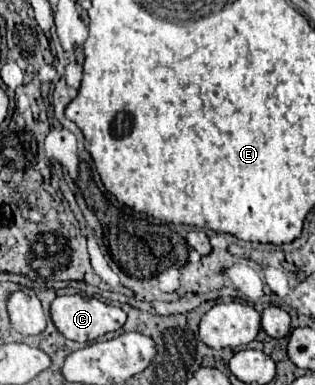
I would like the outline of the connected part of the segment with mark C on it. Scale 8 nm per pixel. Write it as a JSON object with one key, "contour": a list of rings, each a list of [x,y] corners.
{"contour":[[[63,295],[57,297],[51,303],[51,319],[55,323],[55,327],[61,331],[61,335],[65,335],[71,341],[79,341],[79,343],[89,343],[97,337],[103,337],[105,333],[111,331],[119,331],[127,319],[125,311],[121,307],[115,305],[107,305],[95,297],[81,297],[81,295]]]}

